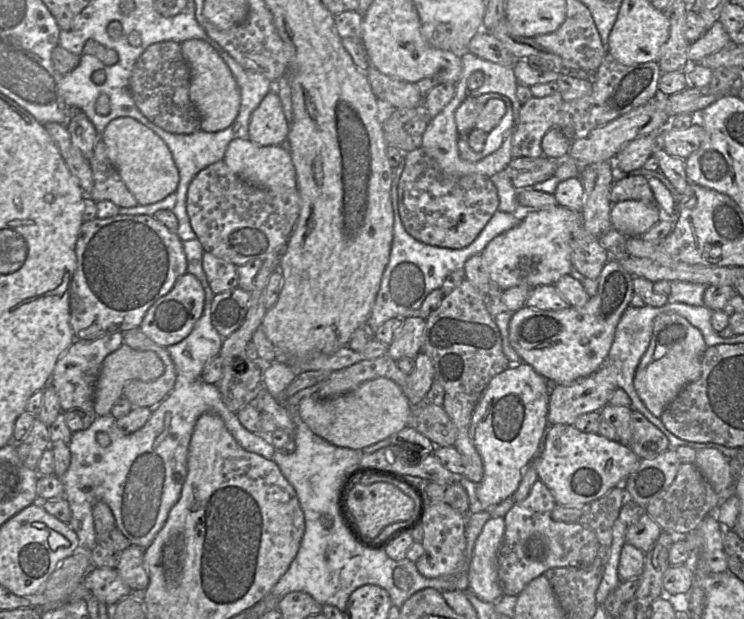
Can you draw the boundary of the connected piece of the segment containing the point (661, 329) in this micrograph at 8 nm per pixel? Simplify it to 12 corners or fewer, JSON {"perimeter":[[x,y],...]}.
{"perimeter":[[684,317],[654,319],[633,384],[660,418],[702,374],[707,345]]}

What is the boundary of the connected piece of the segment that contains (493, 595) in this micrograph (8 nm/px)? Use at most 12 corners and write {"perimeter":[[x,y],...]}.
{"perimeter":[[504,517],[485,523],[473,548],[468,586],[486,602],[503,596],[498,553]]}

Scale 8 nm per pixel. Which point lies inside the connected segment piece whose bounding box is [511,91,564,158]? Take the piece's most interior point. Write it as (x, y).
(537, 116)

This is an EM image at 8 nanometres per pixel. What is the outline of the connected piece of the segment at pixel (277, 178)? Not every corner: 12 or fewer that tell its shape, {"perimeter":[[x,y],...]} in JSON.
{"perimeter":[[233,139],[223,161],[247,183],[297,188],[291,154],[281,146]]}

